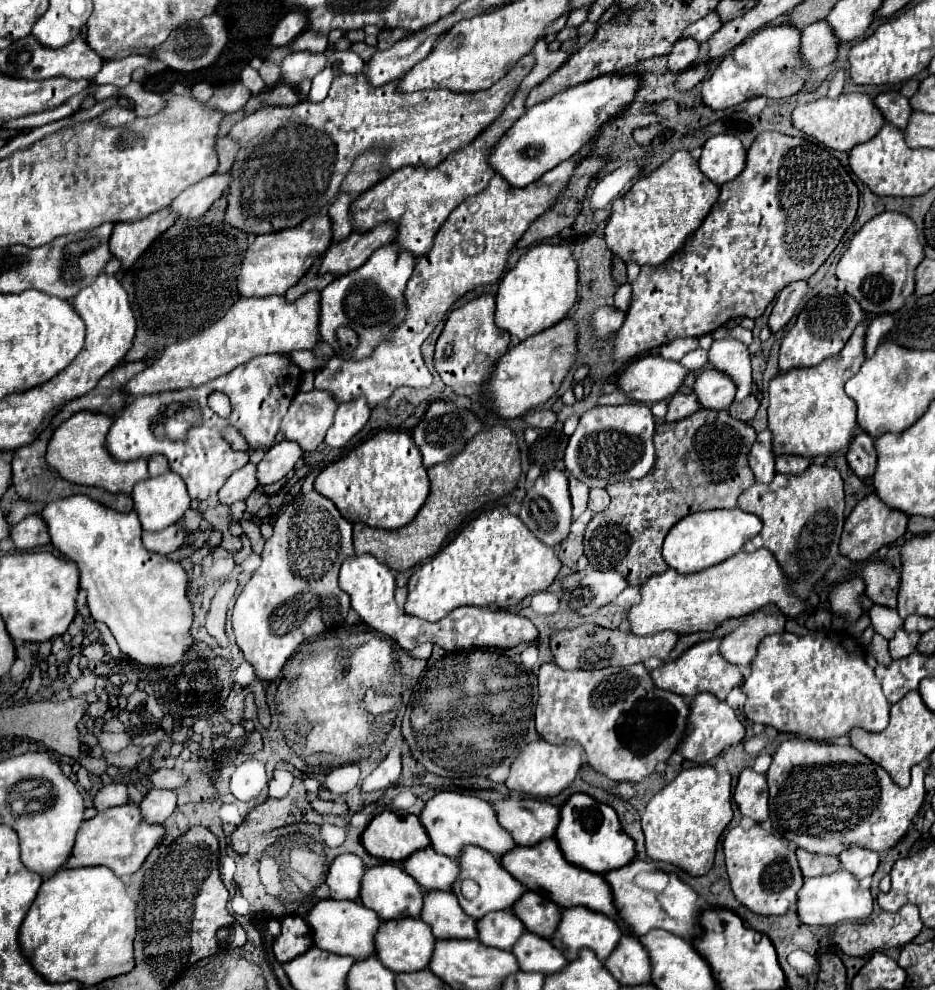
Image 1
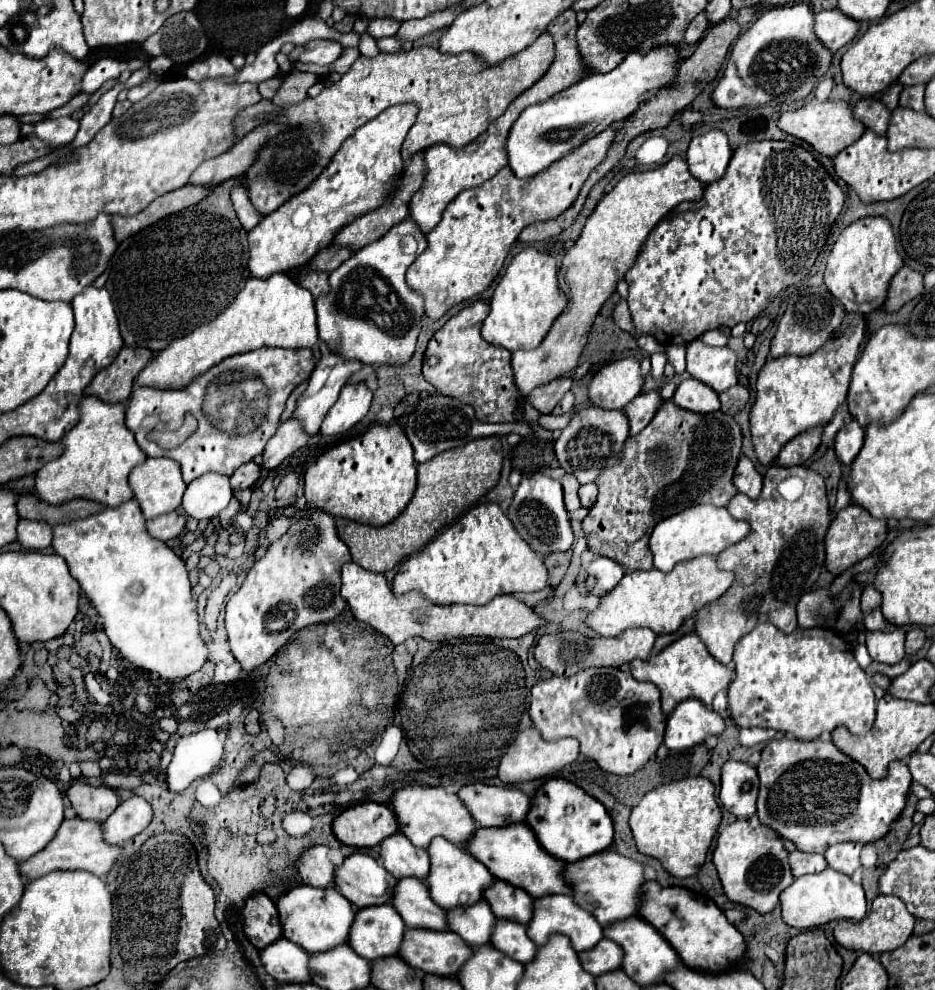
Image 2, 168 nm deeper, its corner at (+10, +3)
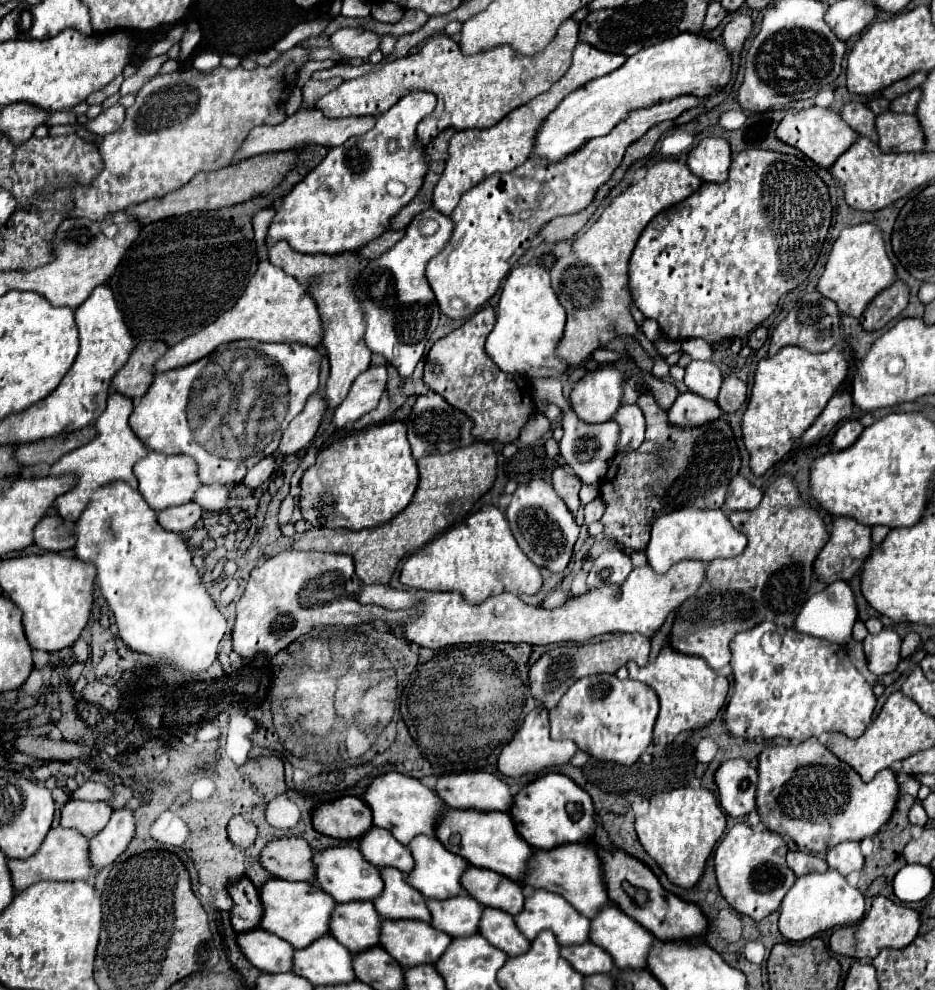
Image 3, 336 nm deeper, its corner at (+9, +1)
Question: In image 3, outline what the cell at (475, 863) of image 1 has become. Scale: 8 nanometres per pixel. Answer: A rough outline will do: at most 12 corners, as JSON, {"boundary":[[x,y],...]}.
{"boundary":[[414,837],[406,881],[426,899],[462,891],[468,867],[436,837]]}

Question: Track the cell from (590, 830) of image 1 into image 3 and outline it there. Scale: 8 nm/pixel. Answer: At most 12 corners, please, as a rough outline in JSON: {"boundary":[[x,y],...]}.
{"boundary":[[562,773],[514,795],[510,817],[534,849],[588,843],[590,795]]}

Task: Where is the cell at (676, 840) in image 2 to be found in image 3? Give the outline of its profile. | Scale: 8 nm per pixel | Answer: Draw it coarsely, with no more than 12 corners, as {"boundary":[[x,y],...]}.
{"boundary":[[712,791],[652,797],[636,819],[646,853],[694,887],[726,829]]}

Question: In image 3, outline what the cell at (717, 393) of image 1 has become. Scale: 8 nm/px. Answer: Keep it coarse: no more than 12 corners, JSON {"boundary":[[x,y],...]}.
{"boundary":[[682,393],[668,409],[668,423],[700,427],[720,417],[720,407]]}

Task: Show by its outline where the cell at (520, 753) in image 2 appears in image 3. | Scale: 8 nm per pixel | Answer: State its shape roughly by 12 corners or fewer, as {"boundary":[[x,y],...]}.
{"boundary":[[530,711],[498,757],[508,777],[564,765],[574,741],[550,739],[548,711]]}

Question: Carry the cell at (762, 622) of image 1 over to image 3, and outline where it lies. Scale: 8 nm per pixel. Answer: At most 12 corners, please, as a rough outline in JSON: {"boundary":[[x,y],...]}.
{"boundary":[[790,475],[728,519],[748,537],[708,563],[670,647],[730,663],[736,633],[794,625],[828,541]]}

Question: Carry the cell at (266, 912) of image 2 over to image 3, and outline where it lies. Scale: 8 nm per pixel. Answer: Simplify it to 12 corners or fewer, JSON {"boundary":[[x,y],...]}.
{"boundary":[[248,877],[232,881],[232,927],[256,929],[262,919],[258,889]]}

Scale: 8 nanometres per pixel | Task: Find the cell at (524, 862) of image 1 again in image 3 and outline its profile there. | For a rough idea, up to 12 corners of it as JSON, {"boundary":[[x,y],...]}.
{"boundary":[[446,809],[436,837],[522,881],[532,855],[508,813]]}

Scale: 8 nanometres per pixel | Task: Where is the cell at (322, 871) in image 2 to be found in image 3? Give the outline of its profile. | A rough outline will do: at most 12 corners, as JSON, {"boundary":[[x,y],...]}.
{"boundary":[[300,837],[270,841],[260,865],[286,881],[312,881],[312,849]]}

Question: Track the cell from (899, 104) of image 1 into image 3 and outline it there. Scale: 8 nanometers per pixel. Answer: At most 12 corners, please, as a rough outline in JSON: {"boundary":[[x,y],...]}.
{"boundary":[[848,103],[840,115],[856,133],[878,141],[874,113]]}

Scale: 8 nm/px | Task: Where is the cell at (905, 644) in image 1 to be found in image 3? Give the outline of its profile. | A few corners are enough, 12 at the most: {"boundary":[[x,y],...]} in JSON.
{"boundary":[[894,631],[866,635],[864,653],[874,675],[892,673],[900,663]]}

